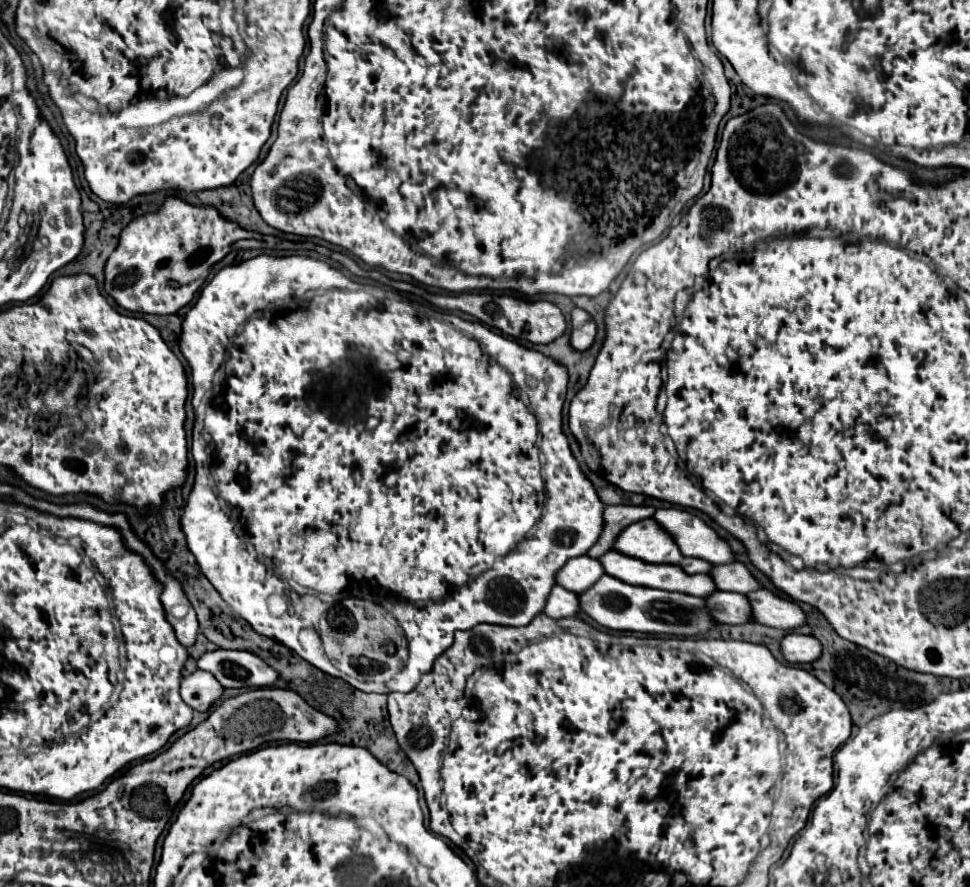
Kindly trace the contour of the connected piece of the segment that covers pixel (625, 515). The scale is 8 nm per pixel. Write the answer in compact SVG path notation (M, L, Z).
M605 506L605 530L601 532L601 538L591 546L591 550L587 552L587 556L591 558L599 558L601 554L609 552L617 534L639 520L651 518L651 514L655 512L653 506Z

